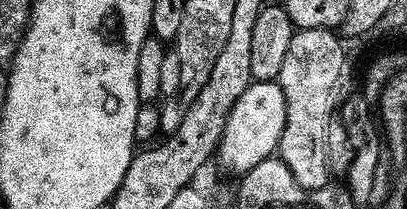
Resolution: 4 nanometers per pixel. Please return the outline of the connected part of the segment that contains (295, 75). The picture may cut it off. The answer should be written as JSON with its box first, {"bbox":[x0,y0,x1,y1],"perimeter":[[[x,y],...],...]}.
{"bbox":[277,27,347,191],"perimeter":[[[325,27],[296,30],[293,41],[289,41],[289,50],[285,53],[277,80],[284,91],[287,106],[287,120],[277,155],[289,173],[293,173],[297,185],[307,191],[321,191],[328,186],[329,169],[323,165],[323,157],[327,153],[327,119],[330,119],[334,82],[337,81],[343,60],[347,58],[343,51],[344,40],[335,34],[334,30]]]}

